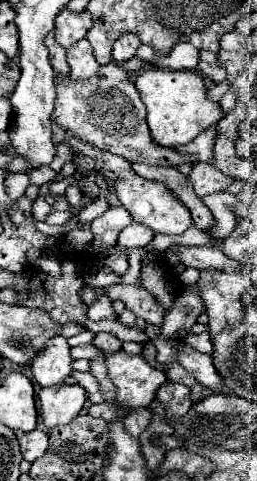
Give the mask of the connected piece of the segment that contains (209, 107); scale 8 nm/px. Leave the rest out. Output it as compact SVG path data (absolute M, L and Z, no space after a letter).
M148 68L136 78L136 88L146 104L146 122L156 144L176 148L194 140L202 130L216 124L224 112L218 102L208 98L204 78L194 70L162 70Z

